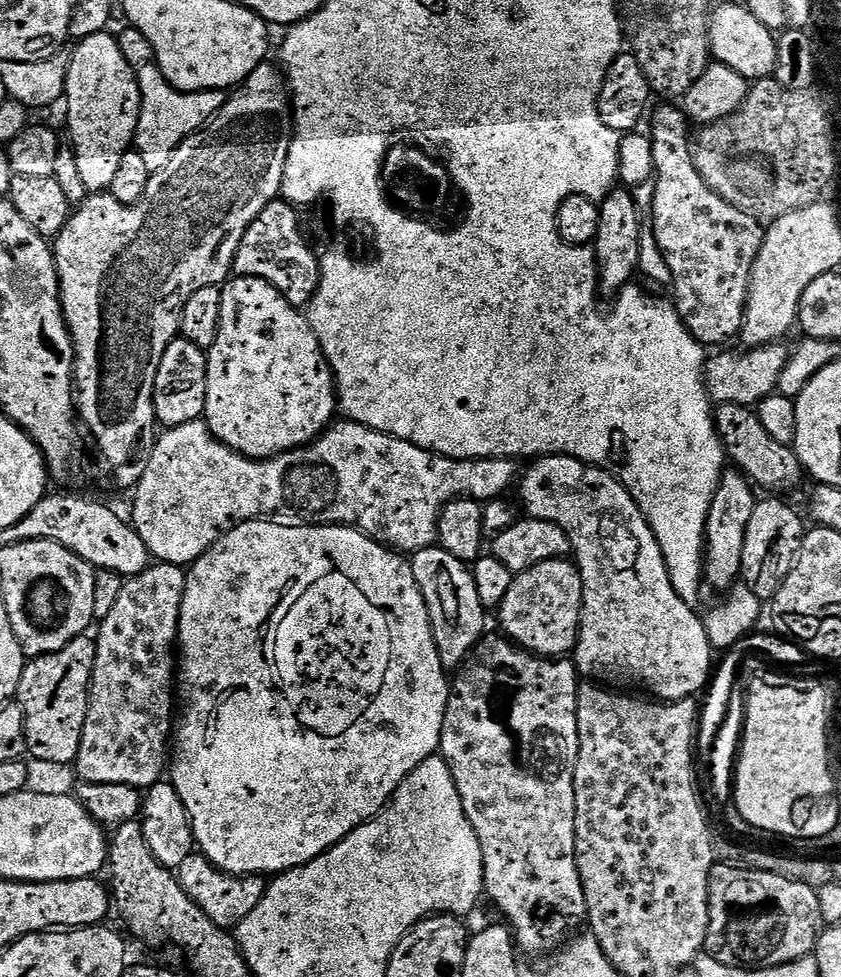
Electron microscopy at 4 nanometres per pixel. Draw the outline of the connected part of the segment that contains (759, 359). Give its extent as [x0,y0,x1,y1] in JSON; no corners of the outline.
[702,342,790,406]

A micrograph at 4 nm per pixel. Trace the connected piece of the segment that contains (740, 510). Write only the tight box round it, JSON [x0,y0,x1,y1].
[703,470,757,589]

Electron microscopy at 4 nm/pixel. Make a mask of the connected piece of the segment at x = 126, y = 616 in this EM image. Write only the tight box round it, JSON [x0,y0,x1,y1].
[74,563,186,790]

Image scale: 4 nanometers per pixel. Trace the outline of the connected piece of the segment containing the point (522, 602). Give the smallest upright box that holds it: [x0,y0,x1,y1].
[498,559,584,658]

